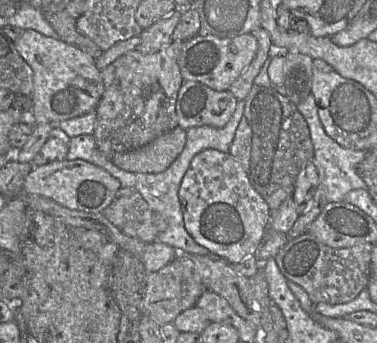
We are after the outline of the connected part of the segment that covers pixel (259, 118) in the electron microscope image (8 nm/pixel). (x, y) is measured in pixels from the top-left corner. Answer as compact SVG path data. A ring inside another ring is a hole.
M253 86L229 153L240 162L253 188L271 211L293 196L299 172L314 158L308 124L297 105L273 87Z

